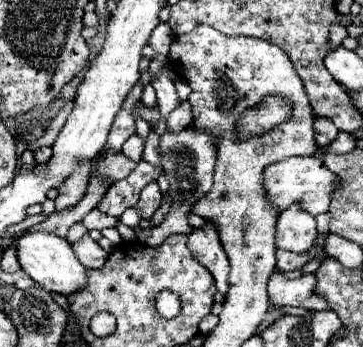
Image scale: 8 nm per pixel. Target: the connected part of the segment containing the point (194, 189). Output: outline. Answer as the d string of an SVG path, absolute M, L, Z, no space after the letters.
M192 125L184 127L180 133L170 133L164 131L162 139L160 139L160 161L162 161L162 169L170 181L170 201L172 207L166 215L166 219L158 225L158 227L150 227L150 229L140 229L138 231L138 241L150 247L158 247L162 245L162 241L170 235L176 233L184 233L188 235L192 231L192 225L188 223L188 215L192 213L192 207L210 191L212 187L212 177L214 177L214 163L216 163L216 151L218 147L214 145L216 137L210 137L210 131L198 131L192 129Z

